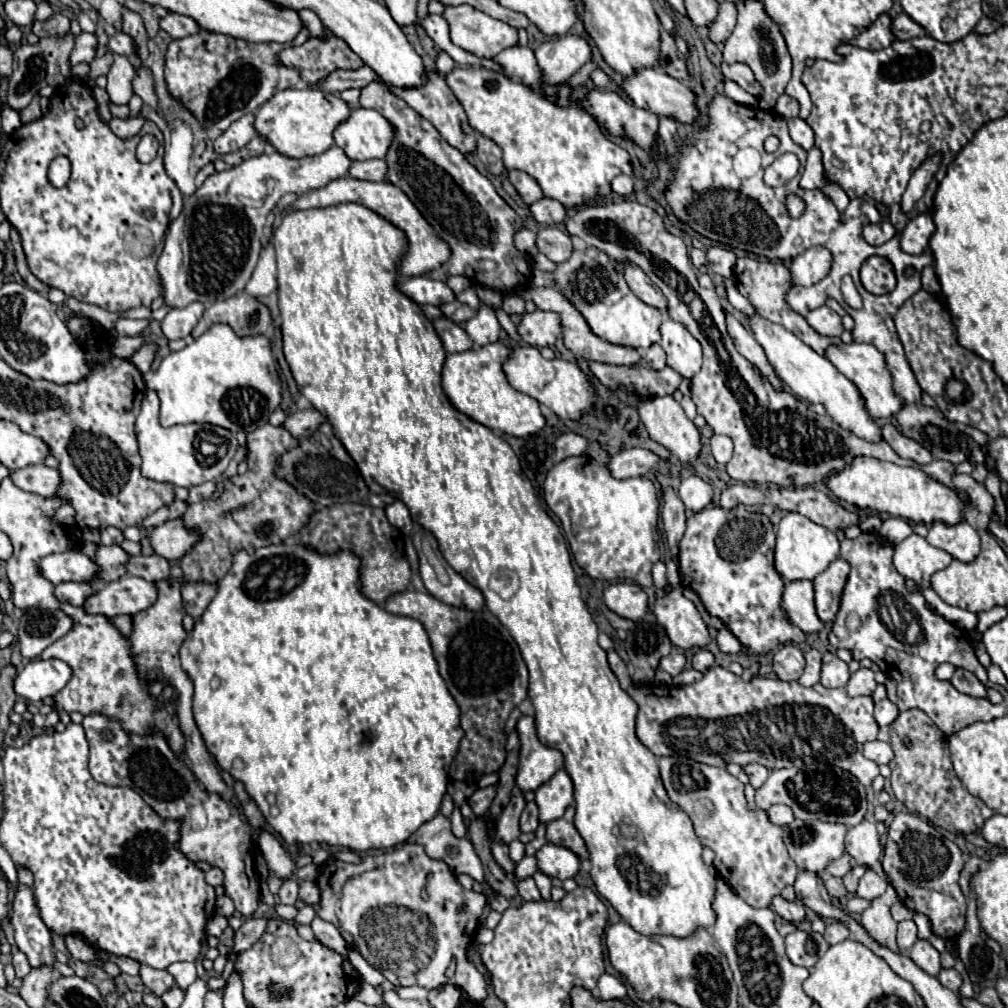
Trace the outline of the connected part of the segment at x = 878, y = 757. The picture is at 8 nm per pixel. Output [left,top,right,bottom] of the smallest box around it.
[865,740,893,764]

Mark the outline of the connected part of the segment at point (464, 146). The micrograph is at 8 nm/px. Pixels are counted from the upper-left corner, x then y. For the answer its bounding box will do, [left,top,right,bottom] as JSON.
[385,72,475,154]

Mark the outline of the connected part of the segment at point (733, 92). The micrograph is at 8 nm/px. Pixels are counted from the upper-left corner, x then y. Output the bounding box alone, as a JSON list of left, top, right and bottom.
[723,78,759,106]

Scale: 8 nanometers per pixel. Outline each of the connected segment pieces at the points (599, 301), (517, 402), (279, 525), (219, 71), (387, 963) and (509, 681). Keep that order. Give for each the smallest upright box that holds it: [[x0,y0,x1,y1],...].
[[553,248,663,350],[441,342,545,436],[179,424,313,584],[165,28,309,134],[315,843,487,1002],[383,592,527,784]]

